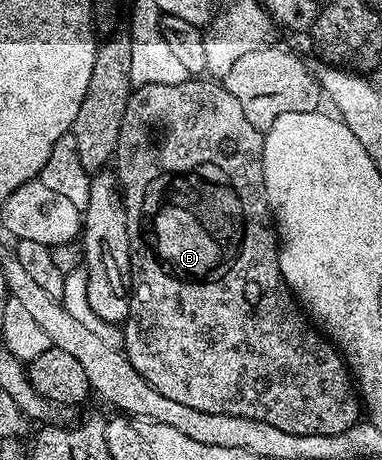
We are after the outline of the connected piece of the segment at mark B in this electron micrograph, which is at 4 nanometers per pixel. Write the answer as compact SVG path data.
M190 77L179 85L143 85L136 88L127 101L127 113L123 113L123 125L119 129L119 141L115 152L115 174L125 200L127 233L129 234L129 265L131 290L129 315L123 324L125 344L123 350L131 365L163 397L179 401L191 409L216 415L234 415L263 421L283 429L292 435L338 435L359 422L363 407L355 380L338 348L310 320L302 310L292 291L285 284L279 269L279 240L271 222L269 202L265 196L263 173L263 149L265 136L243 113L239 101L227 93L224 82L209 77Z

